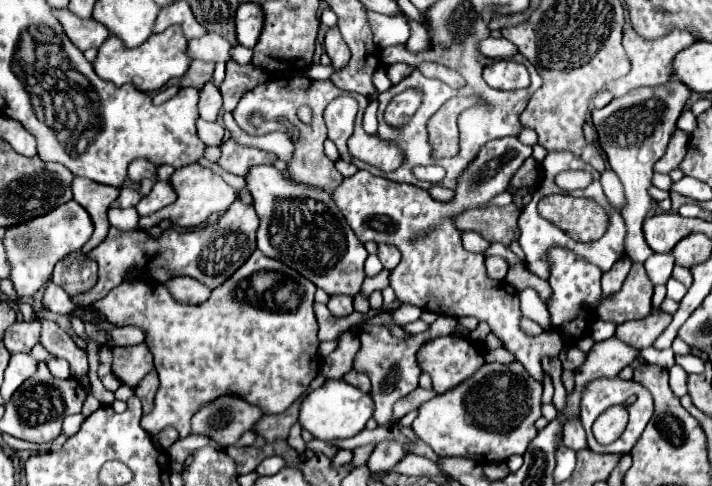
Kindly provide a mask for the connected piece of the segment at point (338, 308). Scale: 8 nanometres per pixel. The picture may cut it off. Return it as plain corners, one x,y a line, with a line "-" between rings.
332,296
328,302
328,308
336,318
342,318
342,316
348,316
354,312
350,296

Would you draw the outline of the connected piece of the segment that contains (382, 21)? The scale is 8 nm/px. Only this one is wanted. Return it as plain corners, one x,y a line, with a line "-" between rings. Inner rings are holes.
368,10
368,24
372,28
372,38
376,40
376,46
380,48
404,44
410,38
410,28
404,16
386,16

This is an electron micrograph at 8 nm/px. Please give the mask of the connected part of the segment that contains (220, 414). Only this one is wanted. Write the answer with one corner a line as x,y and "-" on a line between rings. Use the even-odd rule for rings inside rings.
220,396
192,416
192,434
206,434
222,446
232,446
260,420
260,416
260,408
244,400

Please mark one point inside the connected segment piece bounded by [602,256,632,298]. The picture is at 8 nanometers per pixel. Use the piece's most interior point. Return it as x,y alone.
612,280

